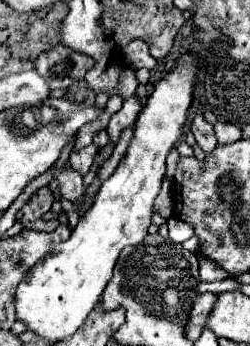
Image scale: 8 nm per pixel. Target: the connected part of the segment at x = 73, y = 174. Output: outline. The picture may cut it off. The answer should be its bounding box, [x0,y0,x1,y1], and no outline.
[54,169,84,201]

